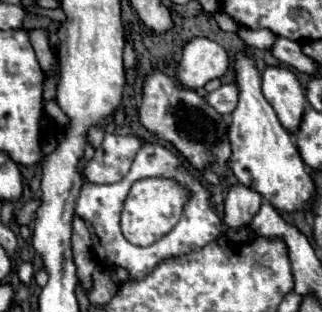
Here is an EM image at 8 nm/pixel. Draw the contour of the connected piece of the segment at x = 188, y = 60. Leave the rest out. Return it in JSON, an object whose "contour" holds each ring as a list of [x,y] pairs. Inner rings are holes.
{"contour":[[[193,38],[179,62],[177,78],[183,86],[201,90],[209,80],[221,78],[229,70],[229,56],[223,46],[209,38]]]}

